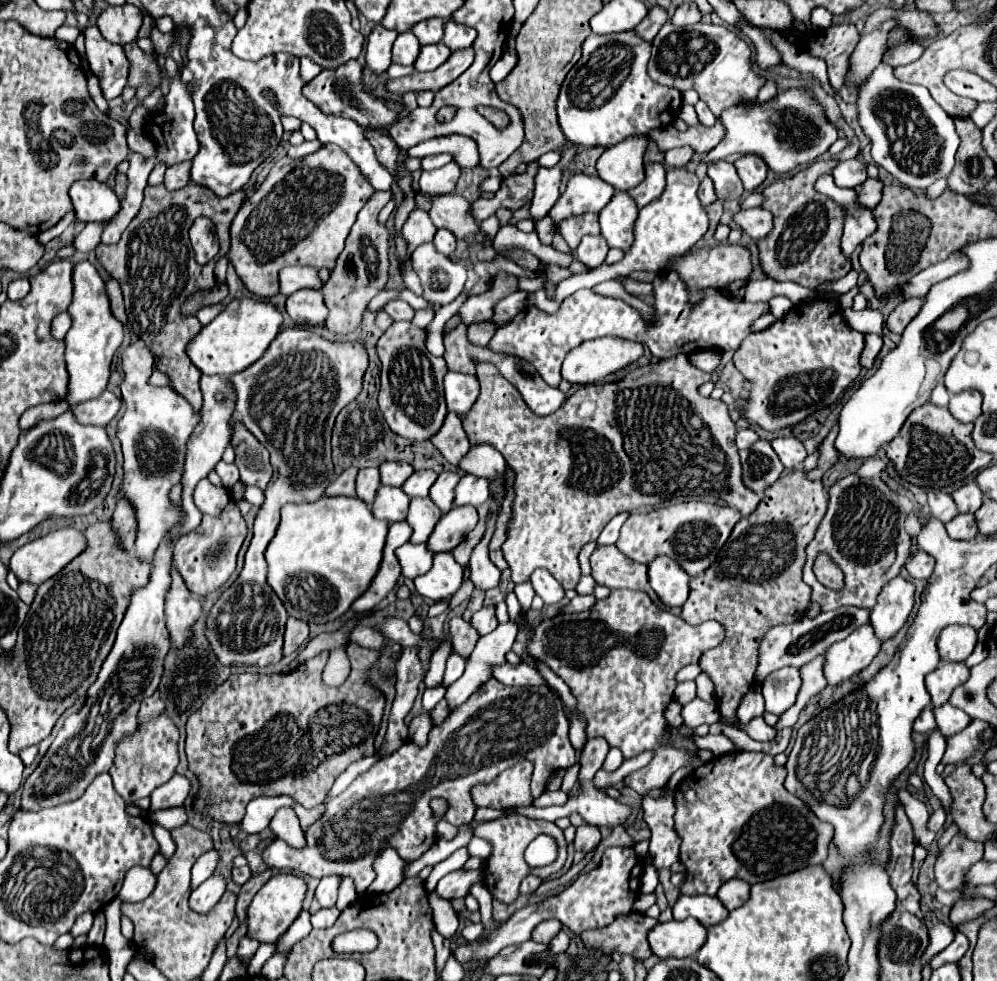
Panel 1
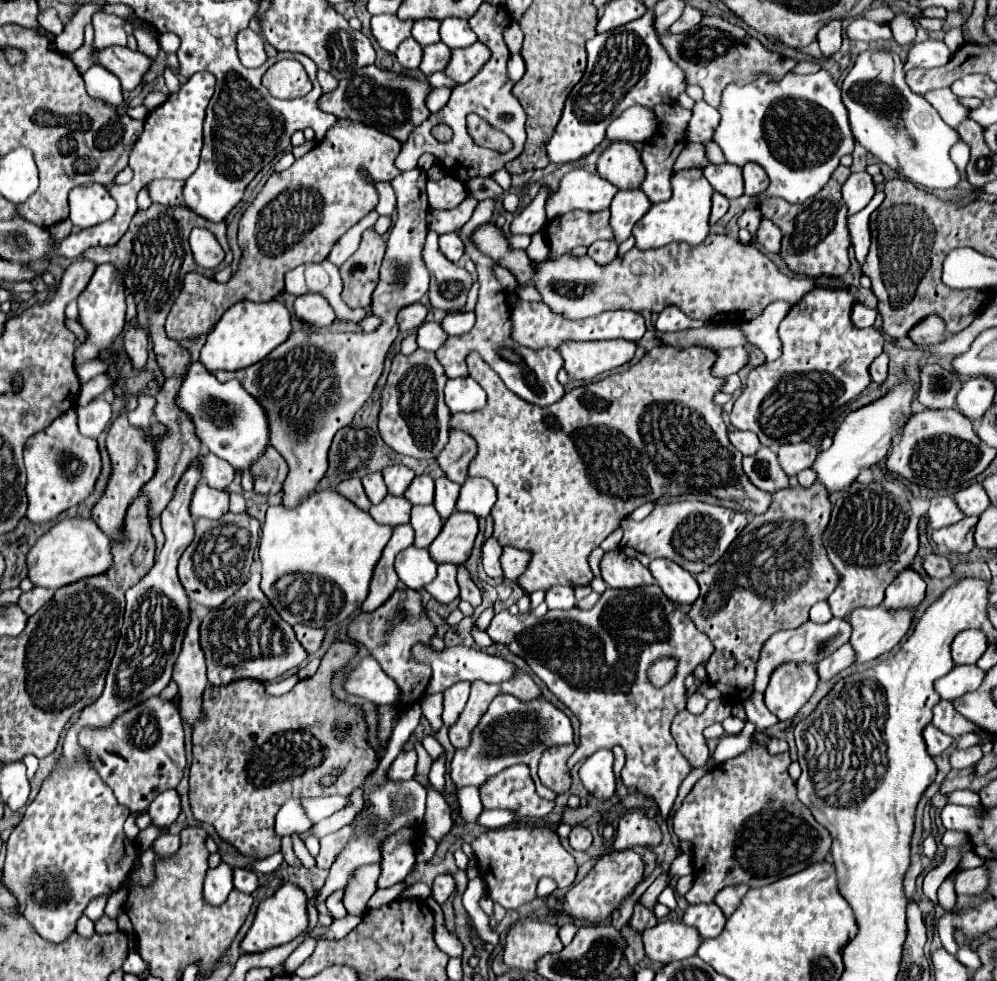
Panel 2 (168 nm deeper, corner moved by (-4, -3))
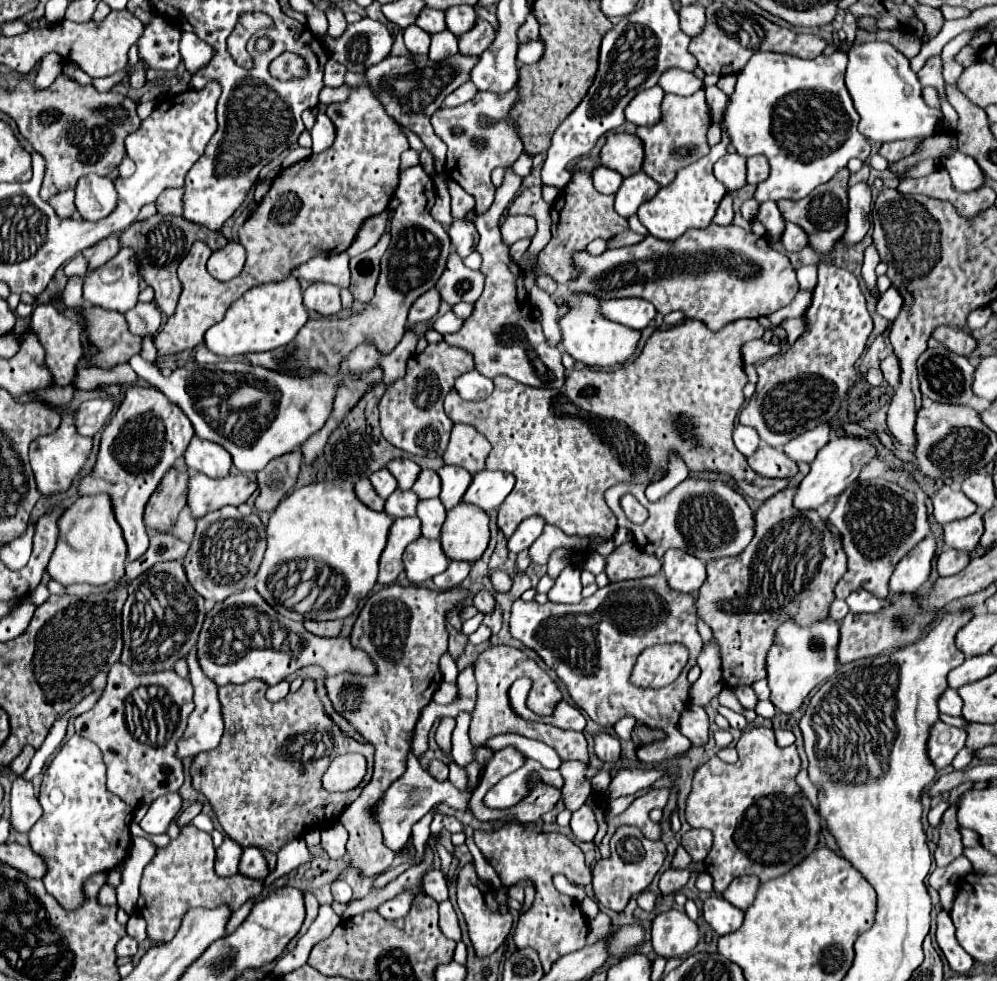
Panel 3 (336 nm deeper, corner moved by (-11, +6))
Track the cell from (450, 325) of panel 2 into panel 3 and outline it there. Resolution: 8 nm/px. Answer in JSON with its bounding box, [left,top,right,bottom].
[433,312,463,334]

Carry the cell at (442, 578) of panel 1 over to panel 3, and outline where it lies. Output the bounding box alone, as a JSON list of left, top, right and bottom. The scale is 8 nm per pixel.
[433,562,469,590]

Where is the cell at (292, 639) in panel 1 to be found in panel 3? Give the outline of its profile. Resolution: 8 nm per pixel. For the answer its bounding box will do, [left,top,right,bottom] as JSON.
[305,620,341,638]

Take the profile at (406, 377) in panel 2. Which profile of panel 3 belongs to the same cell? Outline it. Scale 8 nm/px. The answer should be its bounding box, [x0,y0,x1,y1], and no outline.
[379,342,473,456]

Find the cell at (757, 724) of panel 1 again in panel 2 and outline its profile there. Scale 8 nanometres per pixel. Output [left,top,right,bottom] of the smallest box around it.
[722,717,744,735]

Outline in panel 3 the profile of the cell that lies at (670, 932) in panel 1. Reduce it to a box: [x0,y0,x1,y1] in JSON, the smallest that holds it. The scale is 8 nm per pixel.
[651,910,699,958]

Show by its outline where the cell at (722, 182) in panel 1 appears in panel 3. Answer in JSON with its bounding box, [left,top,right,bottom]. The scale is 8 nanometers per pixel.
[715,154,745,192]

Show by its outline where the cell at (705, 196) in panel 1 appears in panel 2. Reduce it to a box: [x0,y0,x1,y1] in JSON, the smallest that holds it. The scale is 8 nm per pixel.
[710,193,728,225]

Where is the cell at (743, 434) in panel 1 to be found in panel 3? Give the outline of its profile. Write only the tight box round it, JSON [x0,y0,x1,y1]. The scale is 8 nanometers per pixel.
[733,424,759,456]

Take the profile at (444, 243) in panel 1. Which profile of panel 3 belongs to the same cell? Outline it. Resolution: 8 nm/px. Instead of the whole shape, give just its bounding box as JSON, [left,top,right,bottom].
[447,220,479,258]

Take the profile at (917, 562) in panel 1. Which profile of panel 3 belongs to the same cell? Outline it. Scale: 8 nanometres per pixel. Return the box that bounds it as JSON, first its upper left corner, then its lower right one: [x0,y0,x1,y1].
[937,548,969,576]

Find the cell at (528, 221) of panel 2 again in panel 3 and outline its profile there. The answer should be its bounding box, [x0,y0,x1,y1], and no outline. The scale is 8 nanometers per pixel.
[501,216,537,244]

